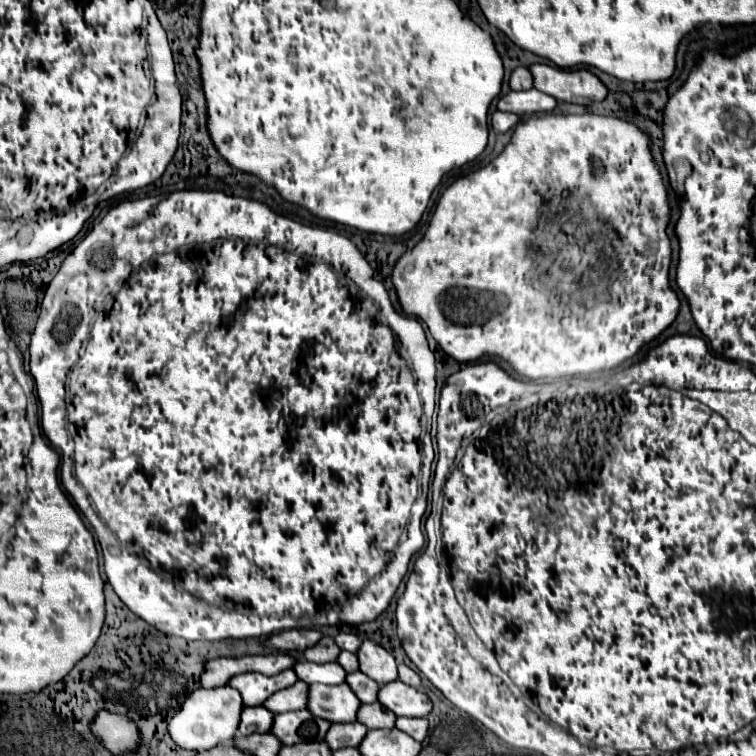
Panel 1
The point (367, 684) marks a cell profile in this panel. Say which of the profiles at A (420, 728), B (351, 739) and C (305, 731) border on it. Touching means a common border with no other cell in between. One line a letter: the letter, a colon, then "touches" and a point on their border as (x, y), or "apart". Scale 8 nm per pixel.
A: apart
B: apart
C: apart

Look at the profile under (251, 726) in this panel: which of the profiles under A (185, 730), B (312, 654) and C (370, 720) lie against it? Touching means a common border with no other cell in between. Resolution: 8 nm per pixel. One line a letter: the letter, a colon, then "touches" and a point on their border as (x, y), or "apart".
A: touches (239, 720)
B: apart
C: apart

